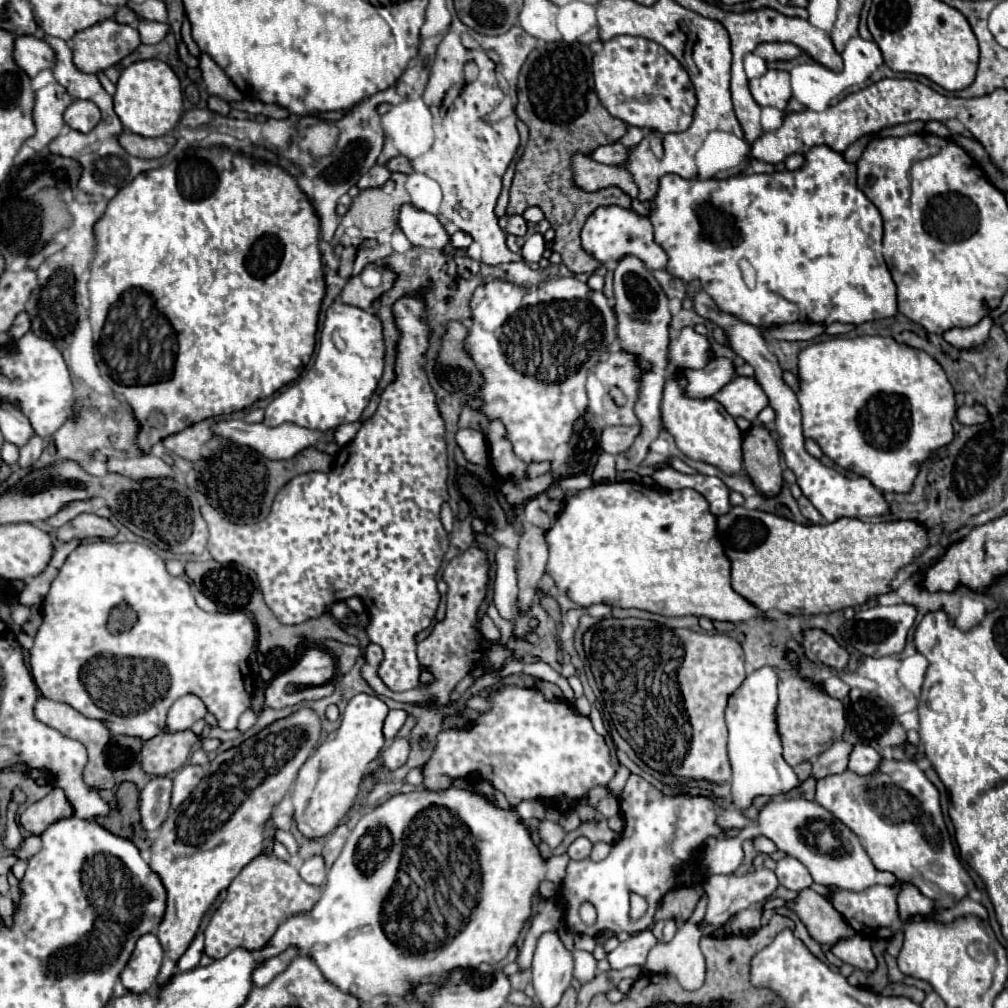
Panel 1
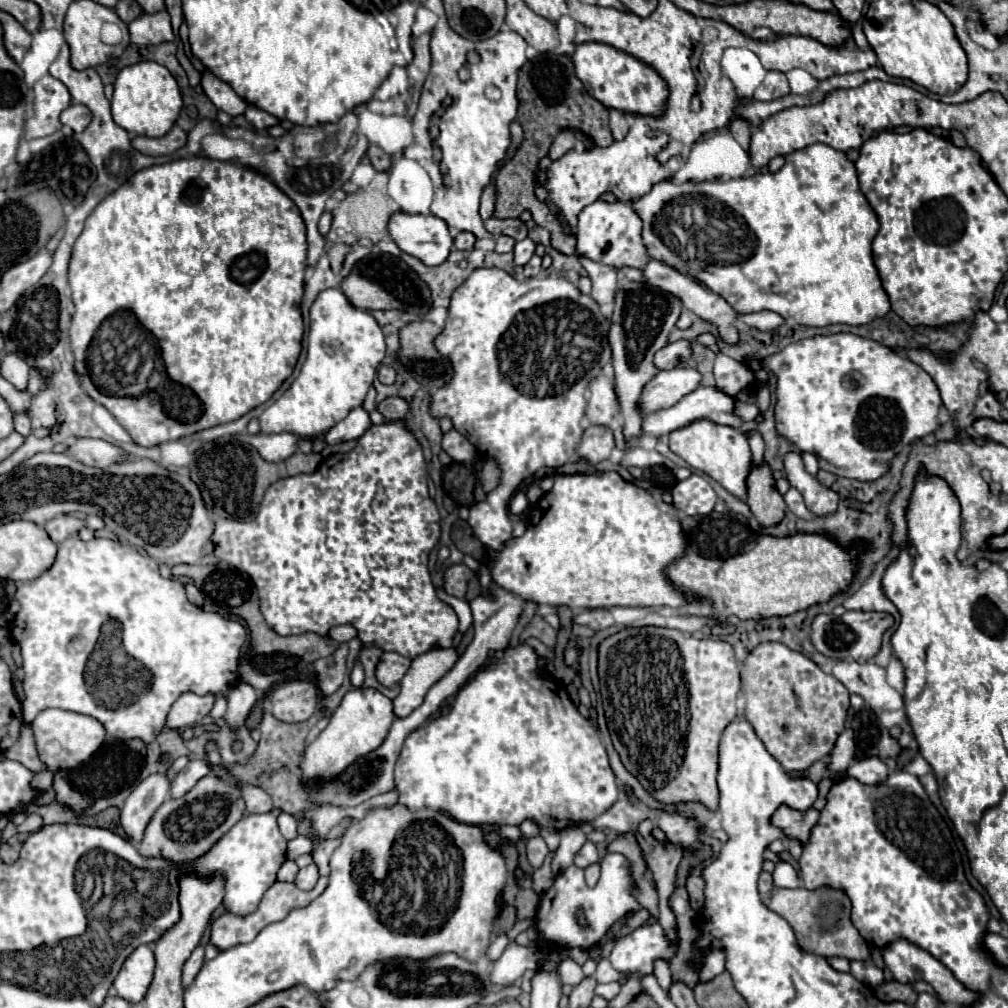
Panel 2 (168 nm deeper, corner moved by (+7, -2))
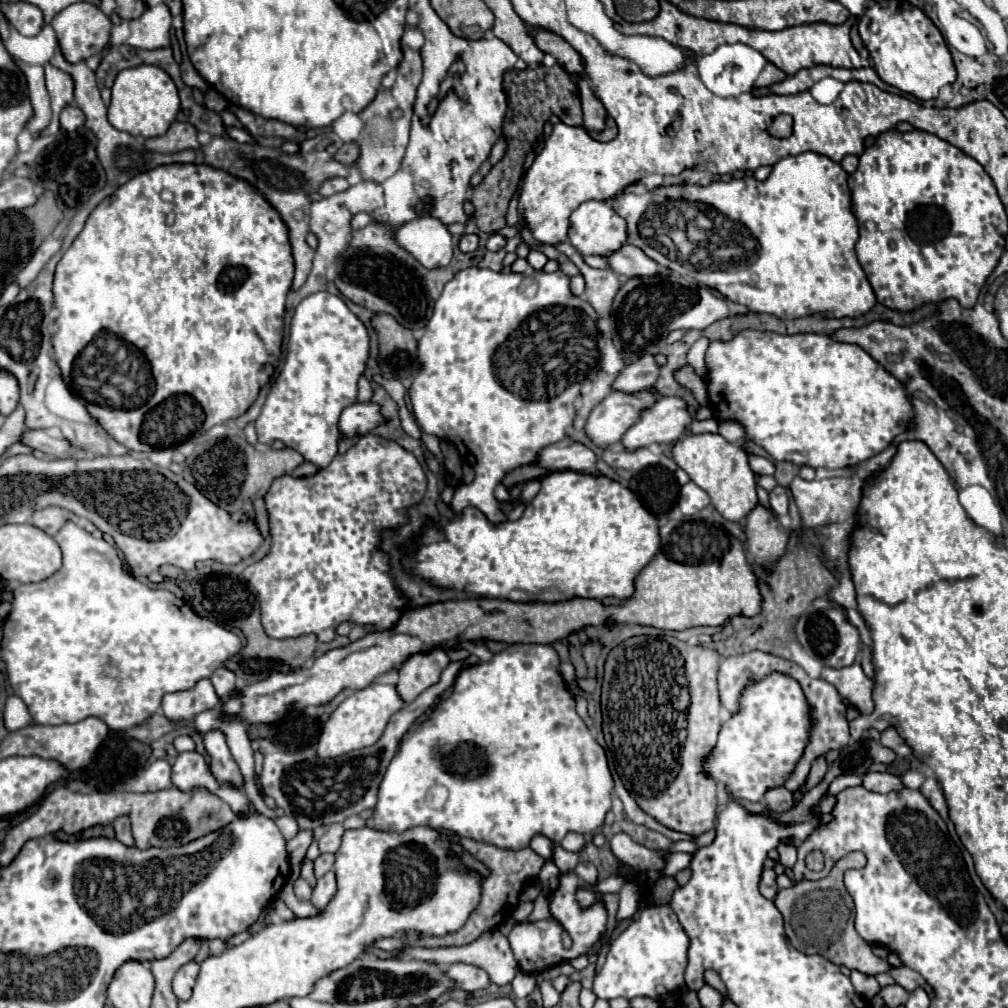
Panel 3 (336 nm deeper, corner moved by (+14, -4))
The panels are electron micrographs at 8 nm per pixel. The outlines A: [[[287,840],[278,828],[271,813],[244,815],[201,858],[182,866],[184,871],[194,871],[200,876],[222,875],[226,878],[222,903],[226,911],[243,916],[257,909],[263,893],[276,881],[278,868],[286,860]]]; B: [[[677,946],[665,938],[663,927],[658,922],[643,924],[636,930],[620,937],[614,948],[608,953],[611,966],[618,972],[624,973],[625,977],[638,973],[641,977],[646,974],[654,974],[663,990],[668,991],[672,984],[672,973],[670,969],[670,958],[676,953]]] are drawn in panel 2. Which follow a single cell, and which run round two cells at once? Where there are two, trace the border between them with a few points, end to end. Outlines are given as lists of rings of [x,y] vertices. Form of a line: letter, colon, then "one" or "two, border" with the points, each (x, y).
A: one
B: two, border (668, 961), (663, 957), (658, 957), (653, 962), (652, 973)

